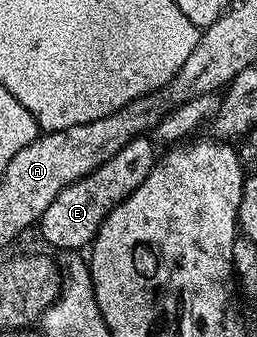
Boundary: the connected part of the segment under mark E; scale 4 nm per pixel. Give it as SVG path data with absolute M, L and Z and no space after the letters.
M140 136L129 140L115 155L76 182L69 184L49 208L39 217L37 230L51 246L57 246L62 252L79 252L90 247L95 241L95 233L117 204L121 204L149 176L157 161L156 143L150 137Z

